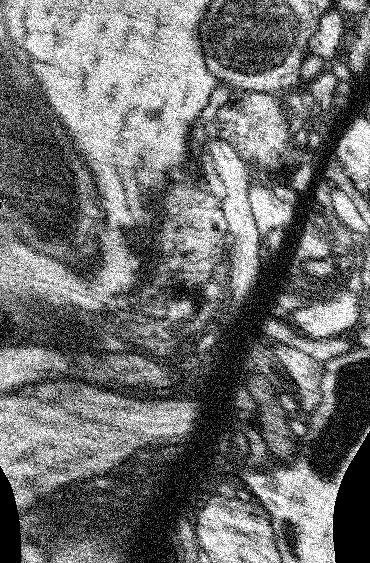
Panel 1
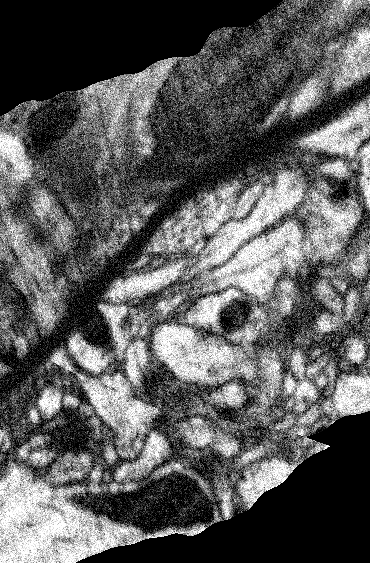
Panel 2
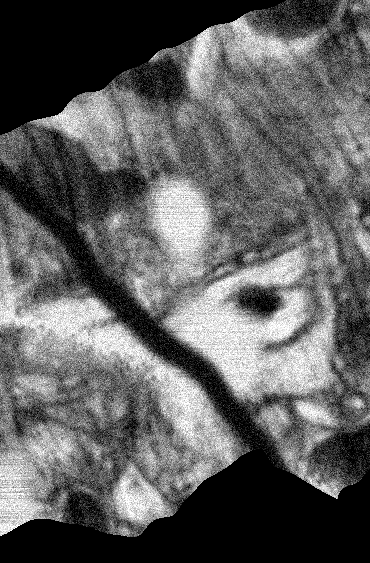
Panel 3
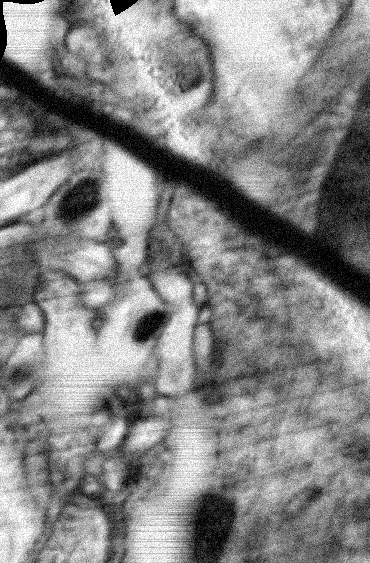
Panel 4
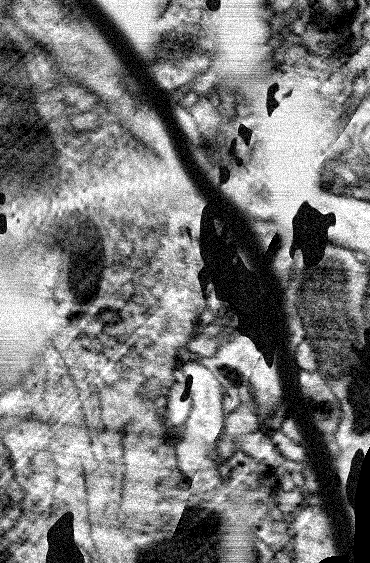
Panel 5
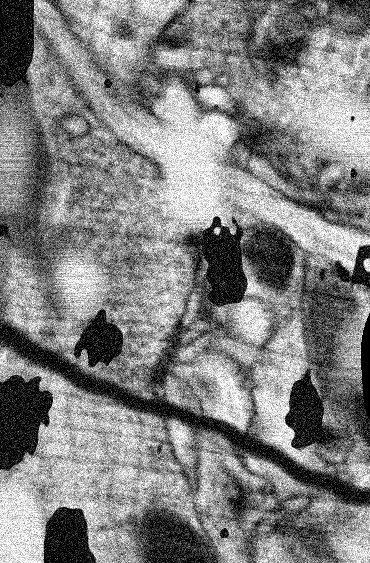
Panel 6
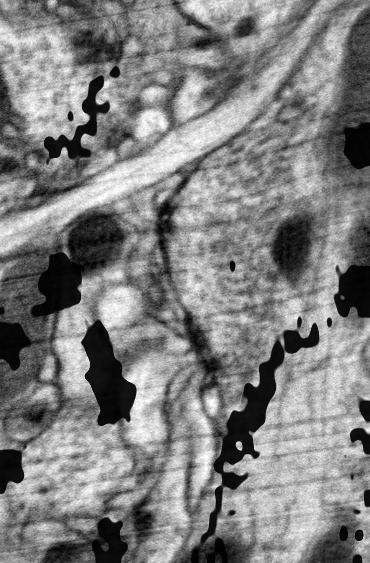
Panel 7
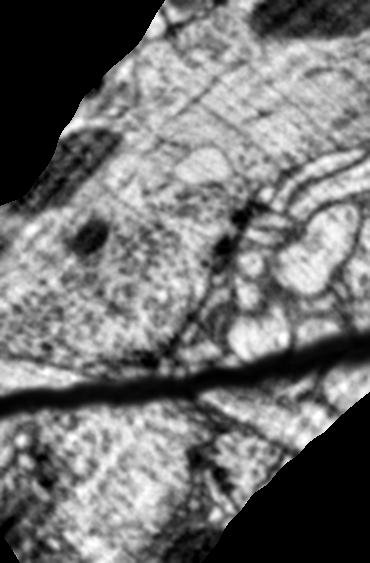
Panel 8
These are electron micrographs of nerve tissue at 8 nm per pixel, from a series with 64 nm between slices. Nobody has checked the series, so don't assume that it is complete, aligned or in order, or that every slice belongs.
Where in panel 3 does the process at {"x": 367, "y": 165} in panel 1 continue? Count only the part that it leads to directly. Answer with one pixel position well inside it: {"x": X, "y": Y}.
{"x": 133, "y": 501}

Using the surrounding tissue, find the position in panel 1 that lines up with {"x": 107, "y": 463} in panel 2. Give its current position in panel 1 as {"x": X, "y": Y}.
{"x": 288, "y": 411}

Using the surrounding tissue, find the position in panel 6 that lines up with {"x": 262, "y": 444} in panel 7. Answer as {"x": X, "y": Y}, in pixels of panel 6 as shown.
{"x": 122, "y": 422}

